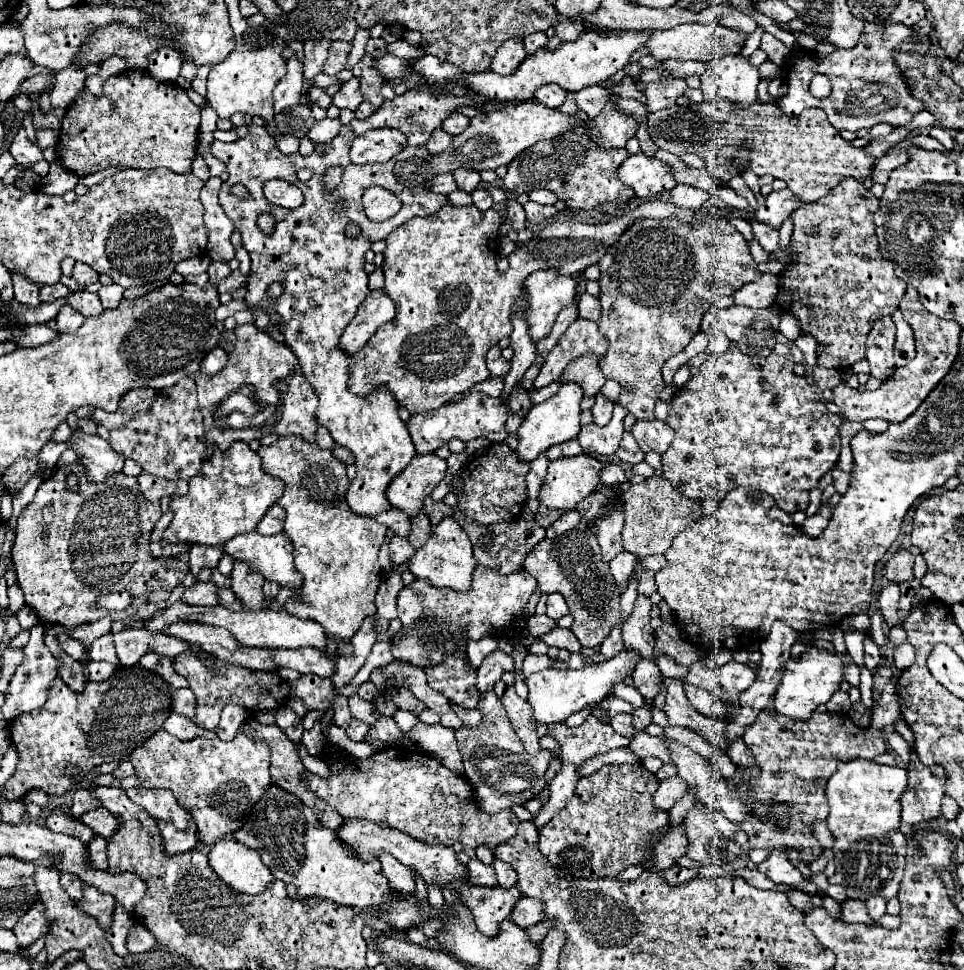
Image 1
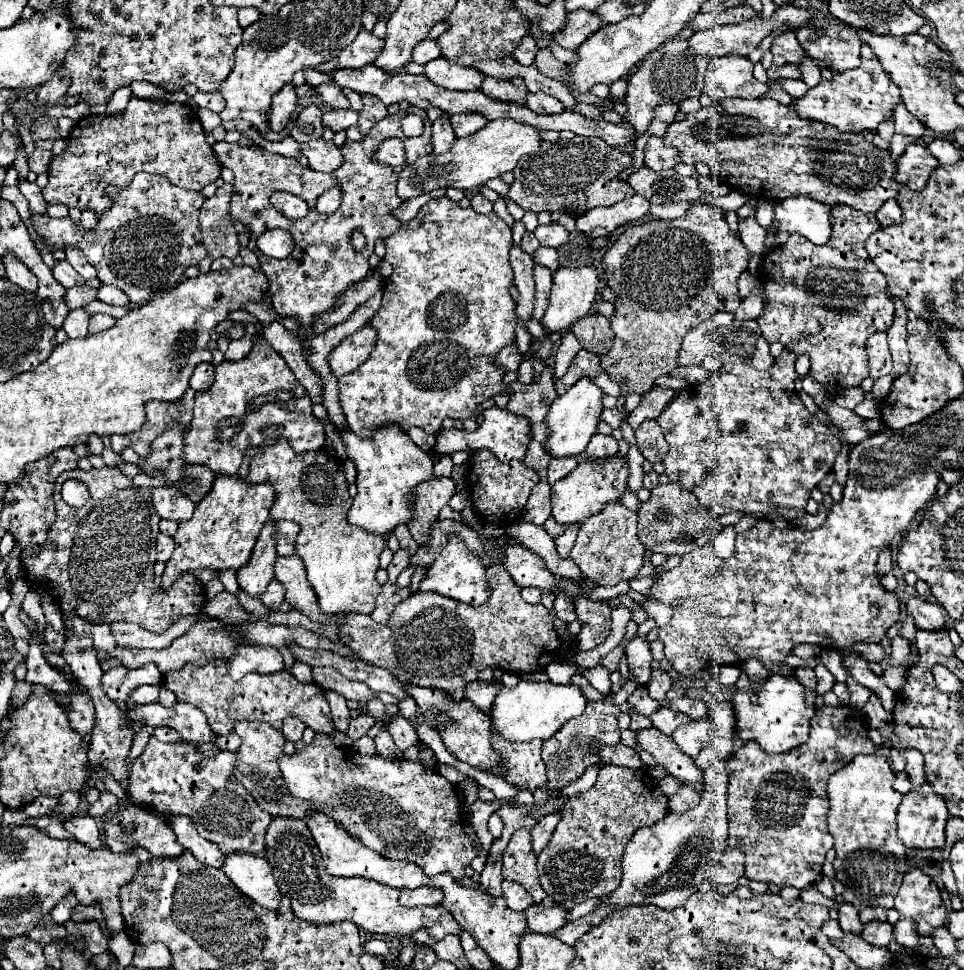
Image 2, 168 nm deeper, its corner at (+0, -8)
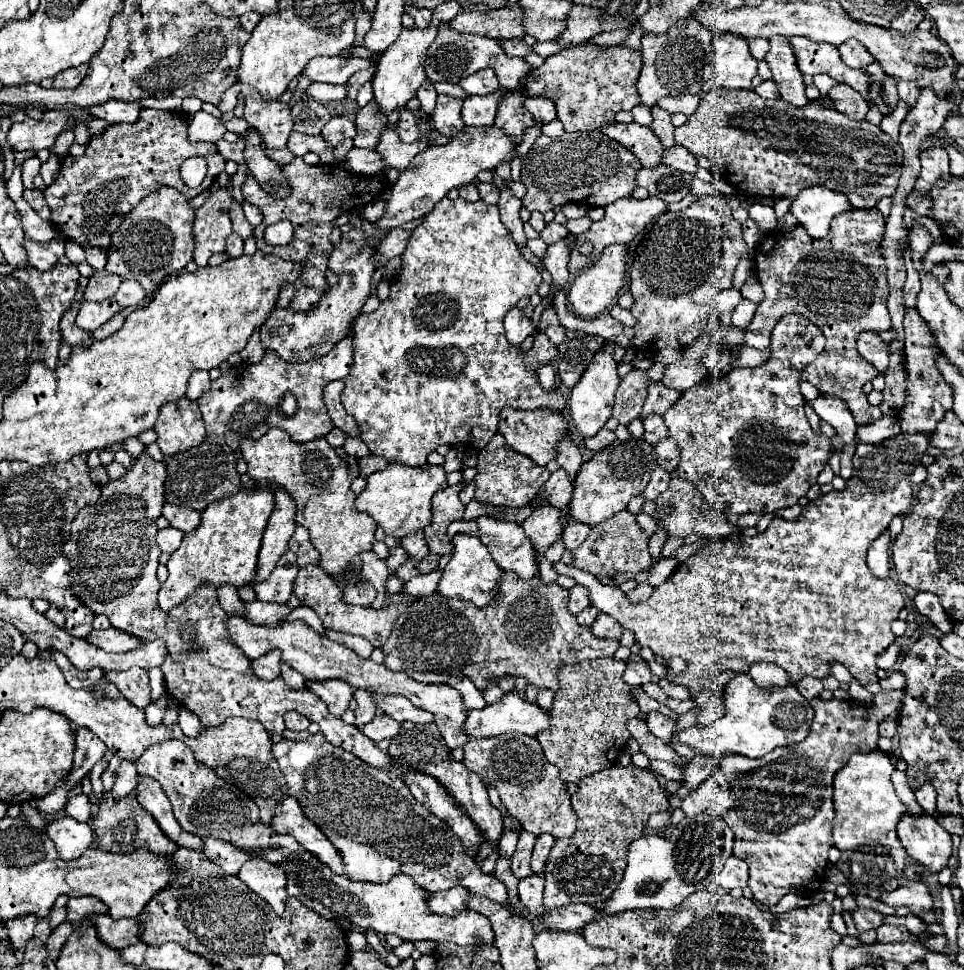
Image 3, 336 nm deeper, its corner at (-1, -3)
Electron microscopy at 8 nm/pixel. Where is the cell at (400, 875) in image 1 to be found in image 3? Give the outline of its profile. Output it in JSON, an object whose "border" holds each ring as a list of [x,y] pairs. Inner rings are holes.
{"border":[[[451,887],[439,893],[427,893],[427,907],[439,915],[455,915],[465,909],[469,891],[465,887]]]}

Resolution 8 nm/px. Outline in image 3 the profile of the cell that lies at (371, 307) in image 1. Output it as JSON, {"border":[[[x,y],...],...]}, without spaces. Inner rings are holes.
{"border":[[[349,335],[349,337],[341,339],[325,357],[319,357],[319,359],[313,359],[313,361],[307,361],[307,363],[287,363],[287,361],[279,359],[279,355],[275,355],[271,351],[265,351],[263,359],[257,365],[241,363],[239,367],[227,369],[225,375],[221,373],[221,377],[217,381],[211,381],[209,393],[203,393],[199,397],[199,411],[203,415],[205,431],[207,431],[205,439],[215,443],[215,445],[227,445],[233,451],[237,451],[239,443],[245,437],[257,439],[263,433],[267,433],[271,427],[279,427],[279,429],[287,431],[291,441],[295,441],[295,443],[325,437],[333,429],[333,423],[331,423],[331,419],[327,415],[327,409],[323,405],[323,387],[329,381],[343,379],[343,377],[349,375],[351,365],[353,365],[353,351],[355,351],[353,337]]]}

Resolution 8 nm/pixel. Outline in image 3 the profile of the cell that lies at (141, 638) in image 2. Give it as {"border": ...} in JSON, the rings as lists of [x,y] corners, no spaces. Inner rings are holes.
{"border":[[[109,627],[103,631],[93,629],[87,635],[87,641],[101,647],[103,651],[111,651],[111,653],[125,653],[125,651],[131,651],[131,649],[143,645],[143,639],[135,639],[135,635],[127,635],[125,631],[119,631],[115,627]]]}

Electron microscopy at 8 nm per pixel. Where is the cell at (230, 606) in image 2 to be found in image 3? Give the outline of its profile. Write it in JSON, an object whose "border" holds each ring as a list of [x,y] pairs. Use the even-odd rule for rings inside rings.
{"border":[[[259,599],[243,601],[243,607],[245,607],[245,619],[251,623],[257,623],[257,625],[277,625],[291,611],[291,607],[287,607],[287,605],[265,603]]]}

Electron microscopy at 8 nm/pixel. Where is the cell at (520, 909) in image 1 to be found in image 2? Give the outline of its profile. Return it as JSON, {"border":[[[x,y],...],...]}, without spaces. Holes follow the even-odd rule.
{"border":[[[530,906],[526,910],[526,920],[528,920],[528,928],[530,932],[538,932],[538,934],[554,934],[558,928],[562,928],[566,924],[566,918],[568,918],[568,908],[566,906],[550,906],[550,908],[544,908],[544,906]]]}

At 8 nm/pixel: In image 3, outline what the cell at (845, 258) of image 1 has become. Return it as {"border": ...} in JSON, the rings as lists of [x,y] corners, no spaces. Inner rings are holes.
{"border":[[[855,209],[855,211],[845,211],[843,215],[835,215],[831,221],[831,231],[823,239],[813,239],[807,235],[807,231],[797,225],[791,233],[785,233],[781,229],[775,229],[765,235],[761,245],[755,251],[755,275],[757,281],[763,287],[763,301],[757,305],[753,321],[745,329],[745,345],[755,347],[755,349],[765,349],[769,347],[769,337],[773,327],[777,325],[777,317],[783,317],[787,313],[797,313],[813,321],[823,335],[827,337],[827,345],[823,353],[803,369],[801,379],[813,383],[821,393],[839,397],[847,403],[849,411],[853,413],[857,423],[869,423],[871,417],[867,413],[869,401],[861,387],[867,381],[873,381],[879,373],[867,359],[863,359],[857,353],[857,337],[863,331],[887,331],[891,329],[891,319],[887,311],[887,295],[889,295],[889,285],[885,277],[885,261],[881,255],[881,239],[885,233],[885,219],[879,213],[879,209]]]}

